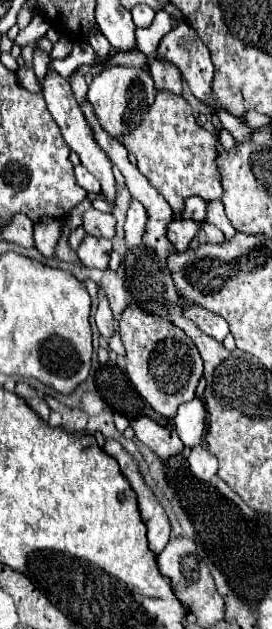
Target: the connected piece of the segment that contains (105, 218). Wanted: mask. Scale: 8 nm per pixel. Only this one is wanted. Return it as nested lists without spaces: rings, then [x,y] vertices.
[[[95,208],[85,212],[83,226],[87,228],[87,234],[93,234],[93,236],[103,236],[103,238],[115,236],[115,216],[99,212]]]

